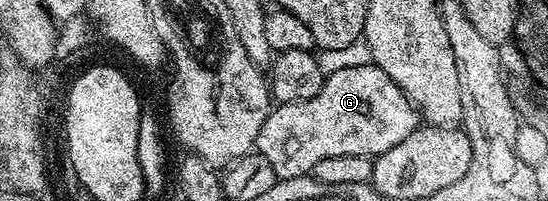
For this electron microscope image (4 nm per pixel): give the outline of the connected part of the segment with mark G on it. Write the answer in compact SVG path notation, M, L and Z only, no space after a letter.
M368 64L361 68L344 68L341 72L326 75L323 87L311 99L300 102L285 102L276 105L268 114L265 124L261 124L261 132L255 141L255 150L269 164L273 164L276 179L301 178L314 171L317 160L325 160L329 156L365 156L371 158L389 152L393 144L401 144L409 132L419 129L421 115L412 106L411 101L389 80L381 67Z

